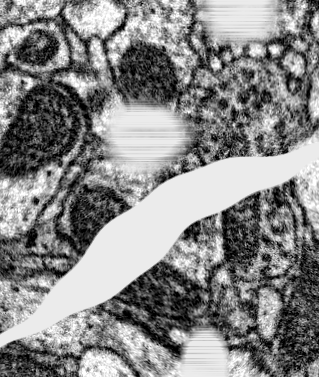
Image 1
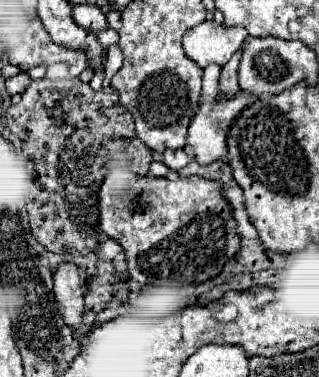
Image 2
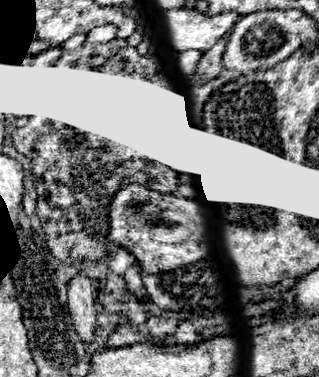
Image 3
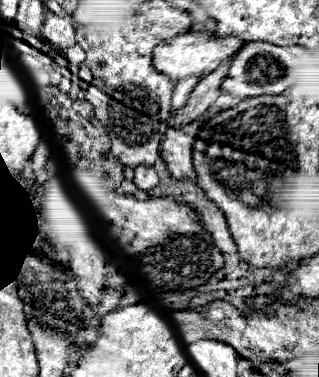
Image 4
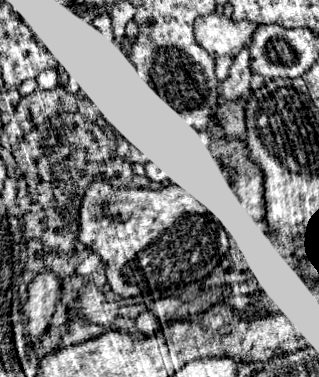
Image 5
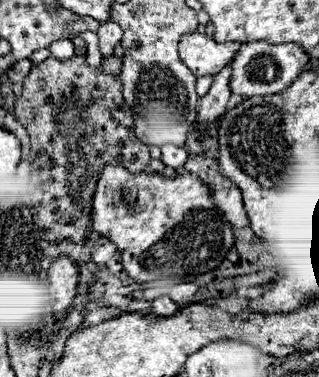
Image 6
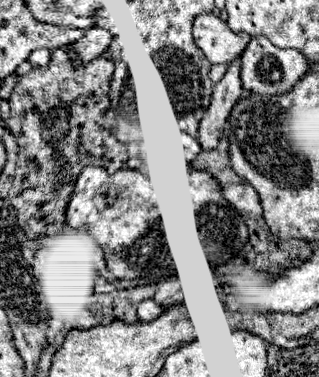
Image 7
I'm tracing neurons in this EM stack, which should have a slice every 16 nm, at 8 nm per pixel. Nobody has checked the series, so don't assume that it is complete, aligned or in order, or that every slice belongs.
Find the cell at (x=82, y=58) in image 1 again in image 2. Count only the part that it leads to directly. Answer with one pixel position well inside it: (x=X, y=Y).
(x=228, y=82)

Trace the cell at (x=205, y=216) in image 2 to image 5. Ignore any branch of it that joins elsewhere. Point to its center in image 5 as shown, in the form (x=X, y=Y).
(x=160, y=234)

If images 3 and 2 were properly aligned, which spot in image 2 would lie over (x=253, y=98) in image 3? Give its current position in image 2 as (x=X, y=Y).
(x=271, y=120)

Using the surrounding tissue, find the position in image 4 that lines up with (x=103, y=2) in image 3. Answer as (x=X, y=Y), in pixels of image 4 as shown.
(x=35, y=51)

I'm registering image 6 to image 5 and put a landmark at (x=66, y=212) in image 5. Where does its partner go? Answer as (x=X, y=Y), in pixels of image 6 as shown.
(x=80, y=201)

